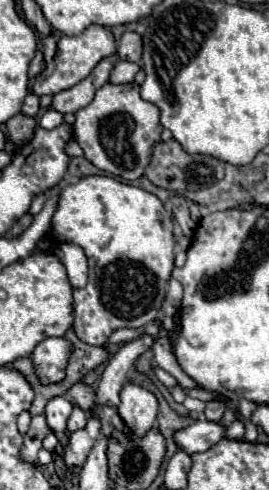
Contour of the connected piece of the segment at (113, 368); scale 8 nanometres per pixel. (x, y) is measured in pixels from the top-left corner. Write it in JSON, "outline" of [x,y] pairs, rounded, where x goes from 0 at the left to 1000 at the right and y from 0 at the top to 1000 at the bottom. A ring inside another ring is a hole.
{"outline":[[[535,686],[491,698],[468,698],[394,743],[364,796],[357,796],[357,824],[364,829],[439,829],[446,824],[446,796],[476,776],[476,759],[491,755],[506,731],[558,710],[572,698],[565,686]]]}

